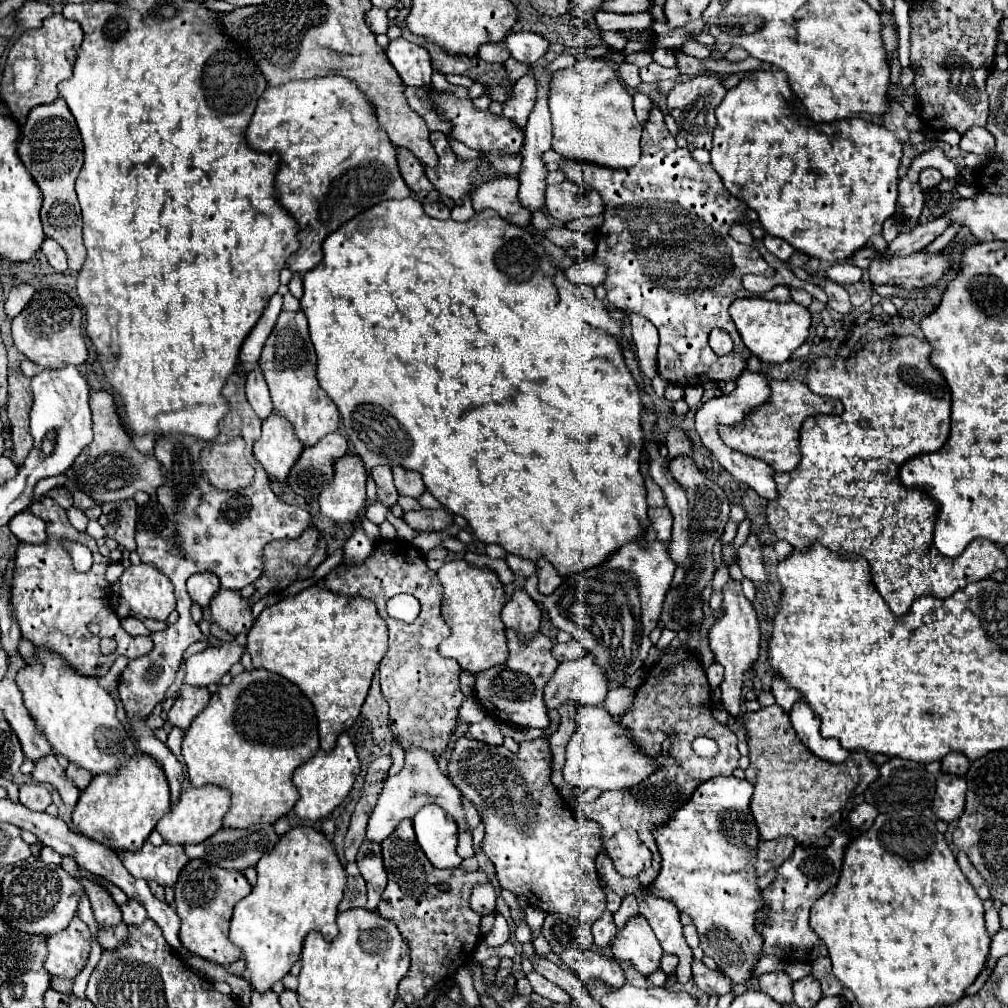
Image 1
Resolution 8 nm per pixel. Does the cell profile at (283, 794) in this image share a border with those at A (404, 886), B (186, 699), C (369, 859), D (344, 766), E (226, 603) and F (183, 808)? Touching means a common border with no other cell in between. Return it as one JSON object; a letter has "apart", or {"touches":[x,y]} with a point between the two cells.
{"A":"apart","B":{"touches":[199,712]},"C":"apart","D":{"touches":[293,782]},"E":"apart","F":{"touches":[223,787]}}

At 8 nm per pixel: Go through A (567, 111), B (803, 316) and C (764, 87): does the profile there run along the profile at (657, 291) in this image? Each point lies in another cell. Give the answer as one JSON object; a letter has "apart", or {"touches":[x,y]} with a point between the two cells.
{"A":{"touches":[611,167]},"B":{"touches":[734,323]},"C":{"touches":[725,186]}}

